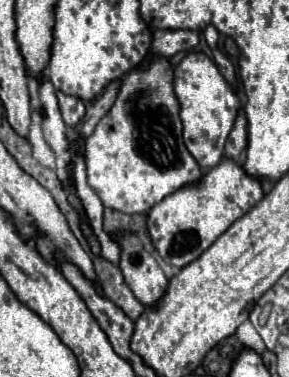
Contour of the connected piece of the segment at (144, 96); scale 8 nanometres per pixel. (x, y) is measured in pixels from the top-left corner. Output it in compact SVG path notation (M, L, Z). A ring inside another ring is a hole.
M152 59L148 69L132 69L122 75L122 87L112 109L106 117L100 119L96 131L86 139L86 167L88 167L88 185L96 191L104 207L134 215L148 213L158 201L176 189L194 183L202 177L202 171L194 157L188 153L182 141L182 121L180 105L174 97L172 87L172 65L168 59Z

